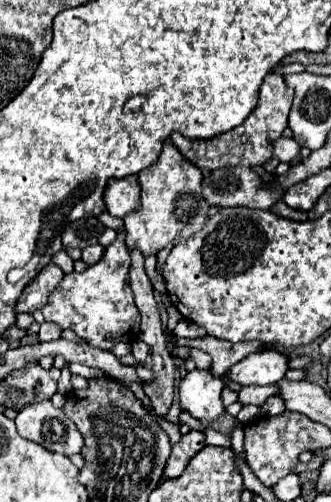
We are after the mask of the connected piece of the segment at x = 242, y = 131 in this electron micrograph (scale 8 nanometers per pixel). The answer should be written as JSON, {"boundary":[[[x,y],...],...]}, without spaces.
{"boundary":[[[270,73],[262,87],[260,87],[260,99],[256,109],[250,113],[250,117],[236,129],[218,135],[214,139],[206,141],[192,141],[186,139],[180,133],[172,133],[172,143],[178,147],[178,151],[194,163],[198,169],[220,169],[220,167],[236,167],[236,165],[248,165],[248,167],[262,167],[270,161],[272,157],[272,143],[282,135],[282,131],[288,127],[288,111],[292,105],[294,91],[286,87],[284,79],[280,73]]]}

